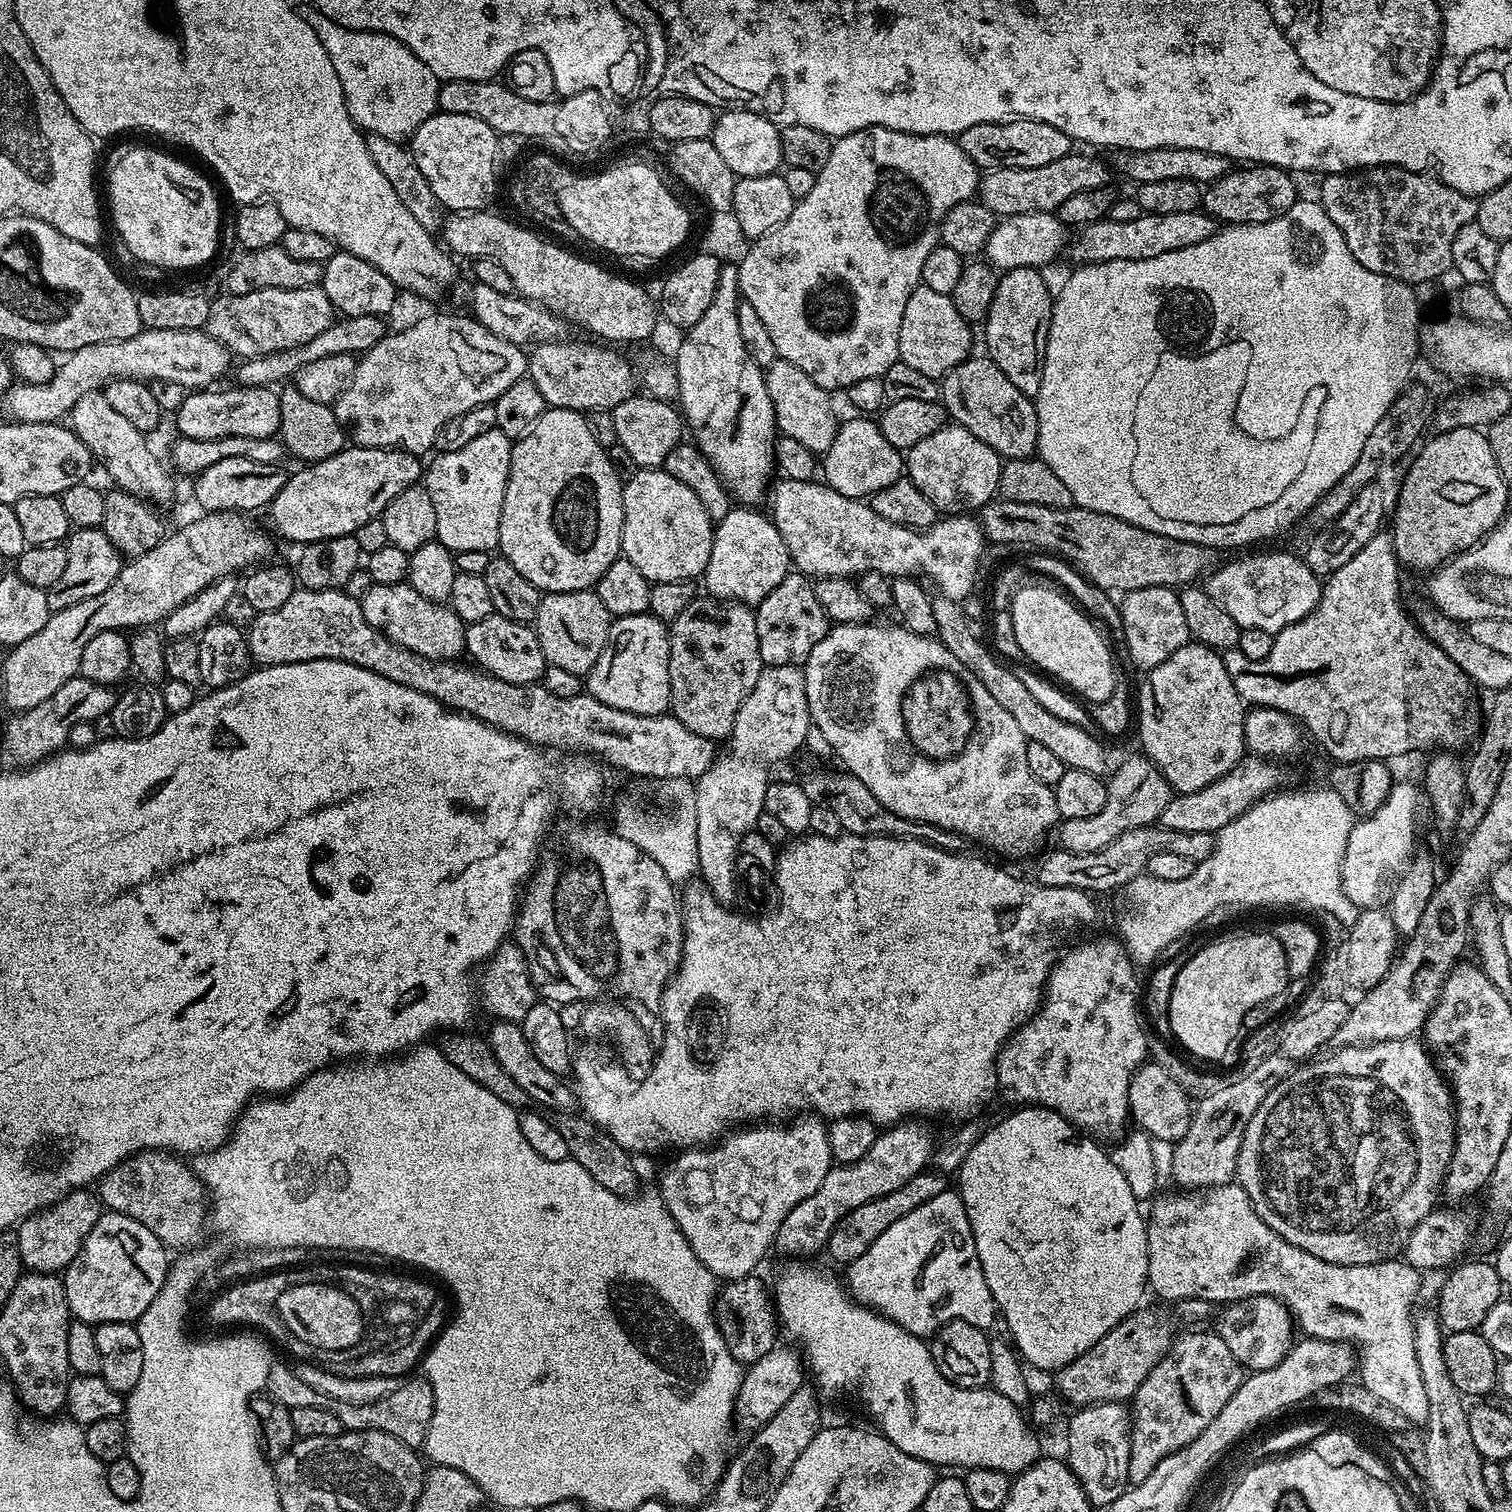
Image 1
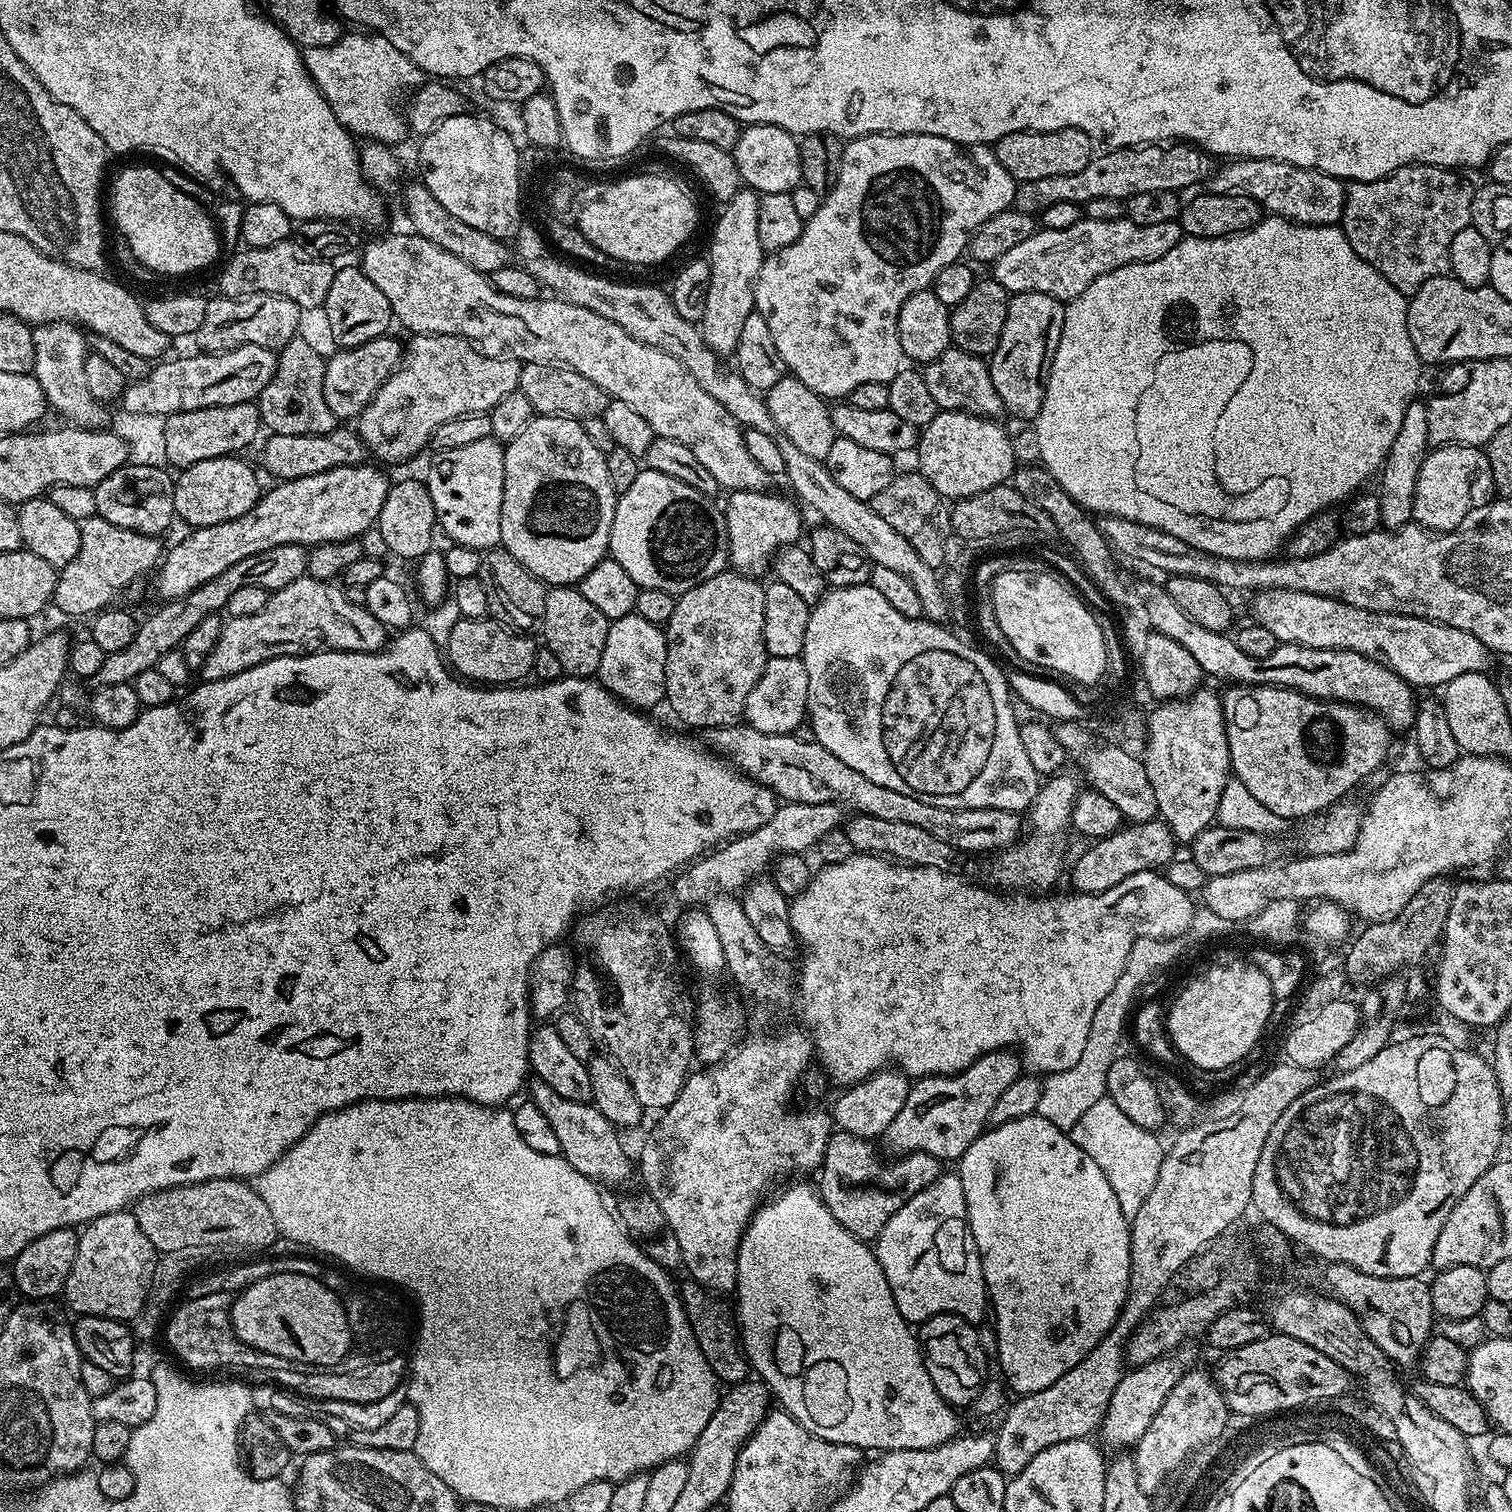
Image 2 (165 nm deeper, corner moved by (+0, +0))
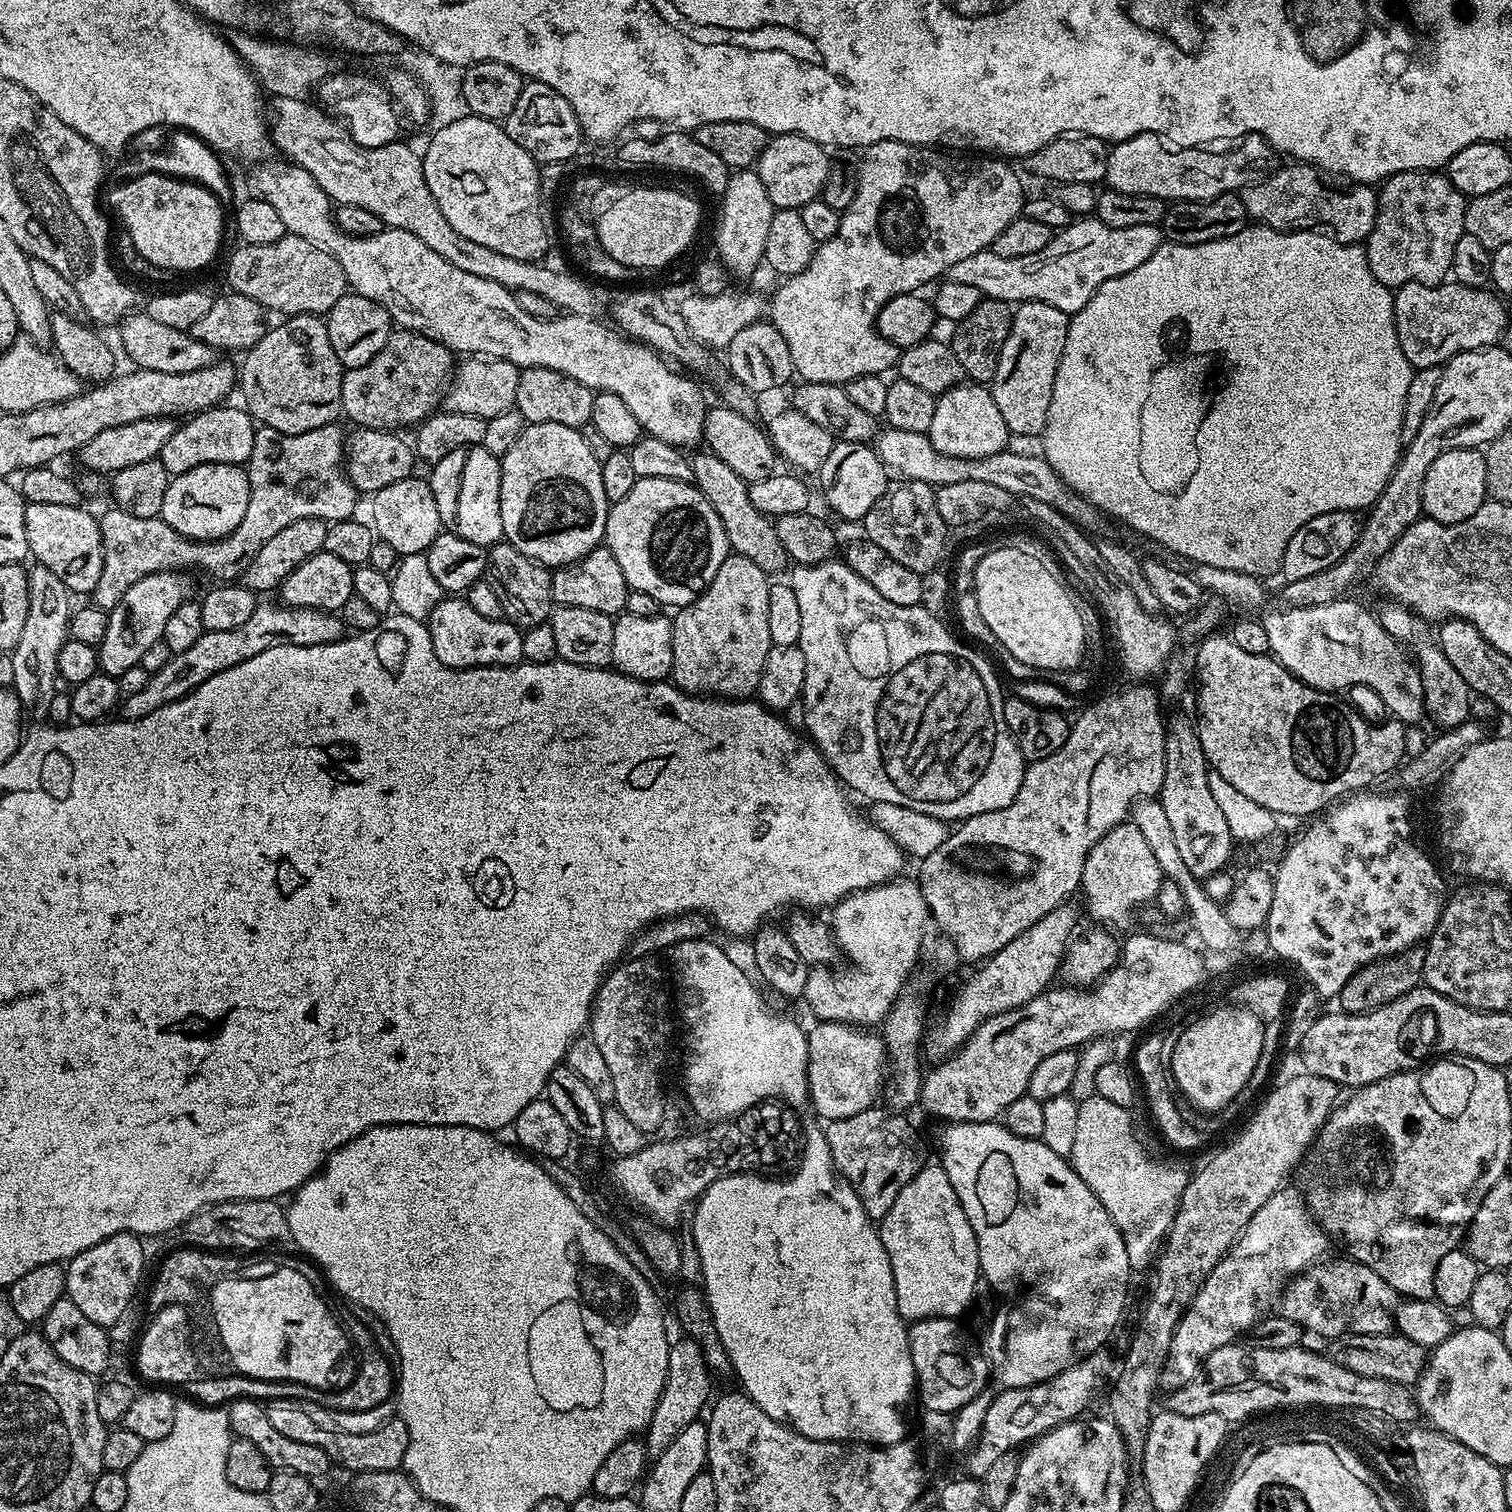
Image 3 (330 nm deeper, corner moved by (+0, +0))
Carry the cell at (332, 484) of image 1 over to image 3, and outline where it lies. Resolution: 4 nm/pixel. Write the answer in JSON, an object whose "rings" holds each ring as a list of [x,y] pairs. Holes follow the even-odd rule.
{"rings":[[[156,572],[142,578],[142,582],[134,582],[134,586],[122,594],[120,601],[108,612],[106,634],[98,646],[99,671],[118,678],[126,670],[139,665],[142,654],[146,654],[149,646],[164,639],[170,614],[174,614],[174,610],[189,599],[188,582],[183,576],[180,572]]]}

